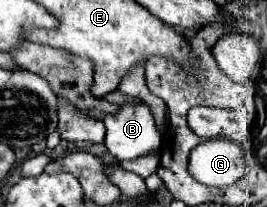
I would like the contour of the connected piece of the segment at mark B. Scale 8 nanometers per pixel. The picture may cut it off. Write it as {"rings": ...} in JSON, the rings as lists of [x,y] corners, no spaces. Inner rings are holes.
{"rings":[[[142,101],[122,103],[118,113],[108,113],[104,117],[104,125],[104,145],[112,157],[118,157],[120,161],[138,159],[148,151],[158,149],[162,143],[152,113]]]}

